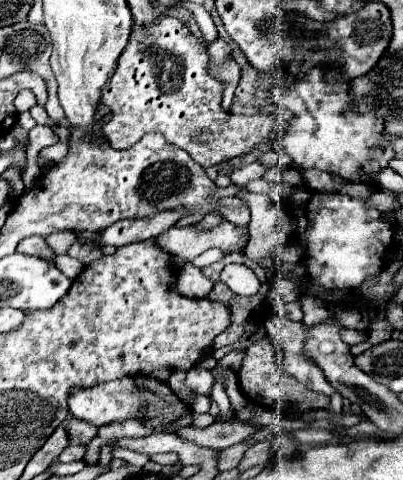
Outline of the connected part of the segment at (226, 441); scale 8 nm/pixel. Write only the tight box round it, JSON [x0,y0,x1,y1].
[174,422,256,450]

